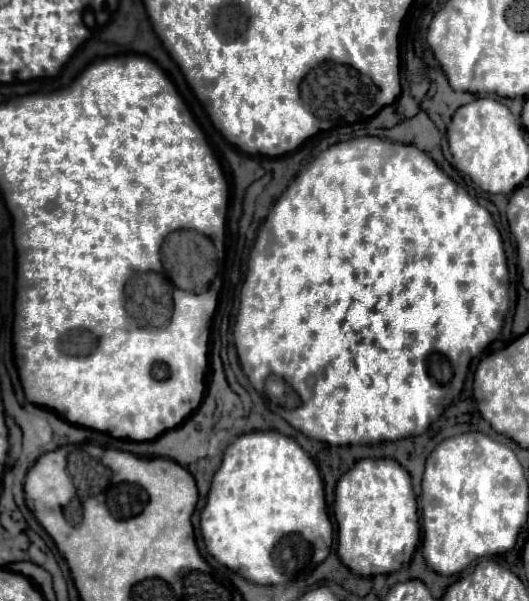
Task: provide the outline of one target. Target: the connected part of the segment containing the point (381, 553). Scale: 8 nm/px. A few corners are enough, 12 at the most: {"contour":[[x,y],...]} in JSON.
{"contour":[[359,461],[337,483],[337,553],[399,571],[419,541],[409,473]]}

